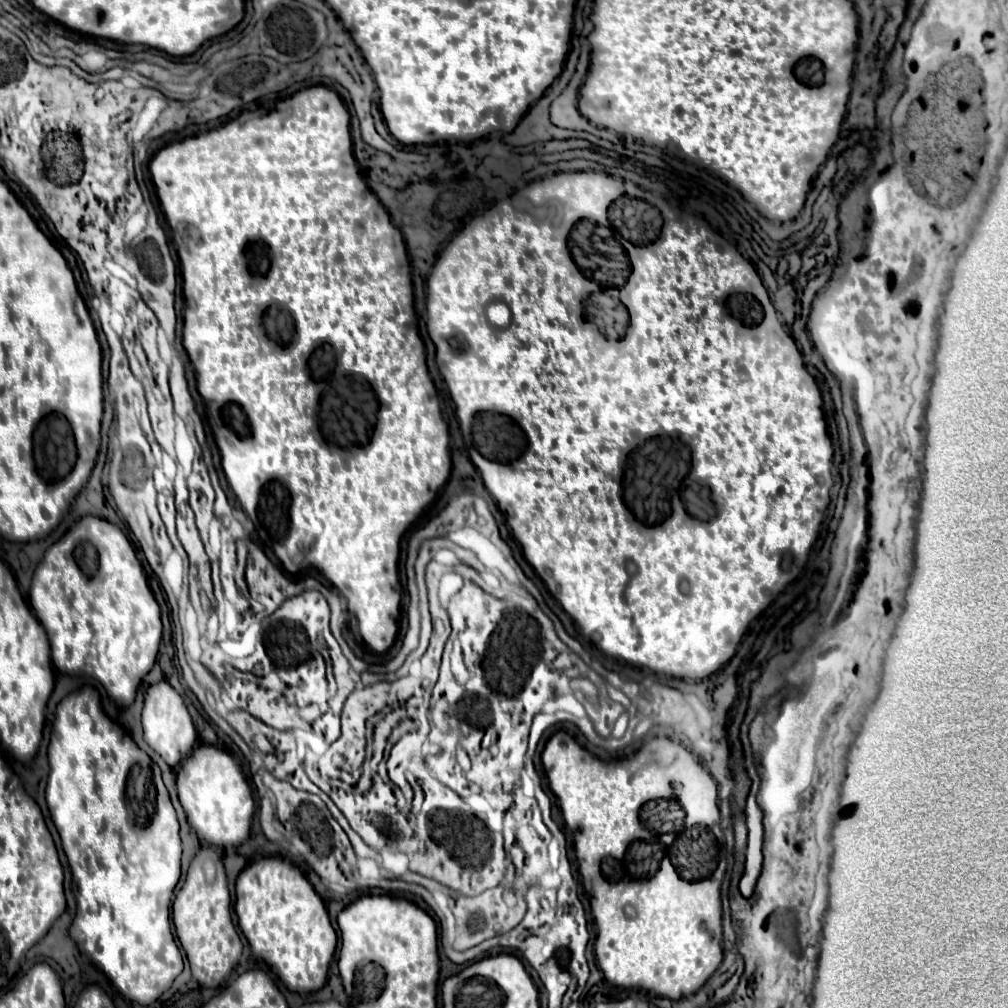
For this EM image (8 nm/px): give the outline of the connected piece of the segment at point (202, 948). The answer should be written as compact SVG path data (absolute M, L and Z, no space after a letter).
M201 847L189 867L189 875L183 887L175 893L173 903L173 925L187 953L193 979L201 987L217 989L231 975L233 967L241 957L241 937L231 919L231 893L223 861L213 847Z

